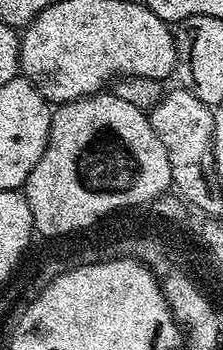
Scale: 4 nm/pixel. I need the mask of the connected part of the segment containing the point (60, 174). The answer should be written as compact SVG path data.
M101 91L77 101L57 104L53 108L46 151L42 151L42 159L38 159L34 171L30 171L22 192L26 203L30 203L33 230L39 236L41 233L44 239L55 239L88 231L95 221L119 209L147 206L172 188L170 159L166 155L166 147L162 147L162 139L154 135L148 113L126 103L112 91Z

